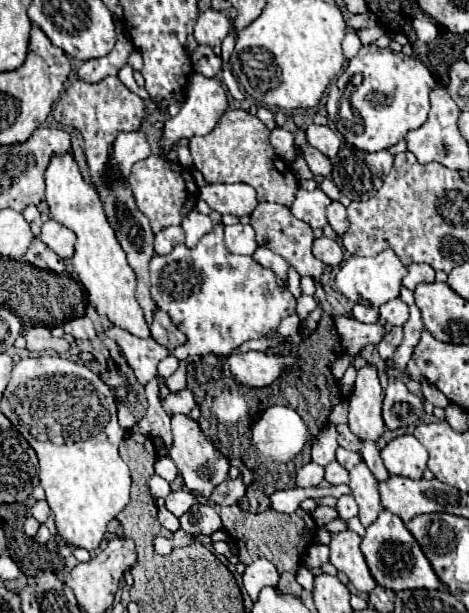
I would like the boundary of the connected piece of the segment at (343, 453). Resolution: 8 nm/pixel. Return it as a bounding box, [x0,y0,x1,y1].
[337,447,361,471]

